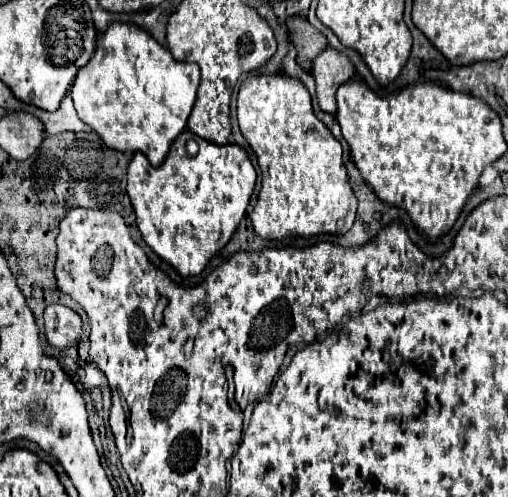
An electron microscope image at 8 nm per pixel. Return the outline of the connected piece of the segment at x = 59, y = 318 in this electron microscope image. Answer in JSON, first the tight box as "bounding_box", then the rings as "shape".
{"bounding_box":[45,304,83,350],"shape":[[[49,304],[45,308],[45,340],[57,350],[79,346],[83,334],[83,322],[77,312],[61,304]]]}

